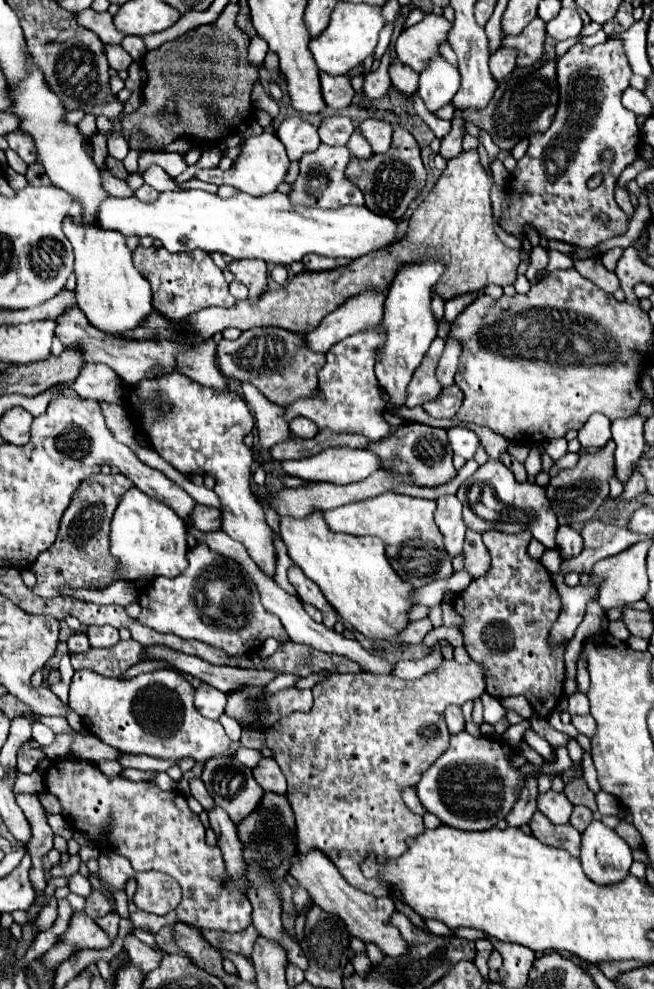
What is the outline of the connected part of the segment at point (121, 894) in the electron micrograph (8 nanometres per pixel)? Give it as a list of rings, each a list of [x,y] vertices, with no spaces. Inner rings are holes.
[[[101,882],[102,886],[106,888],[114,897],[116,903],[117,913],[122,917],[129,919],[128,912],[128,897],[124,890],[112,890],[109,886],[106,886]]]

